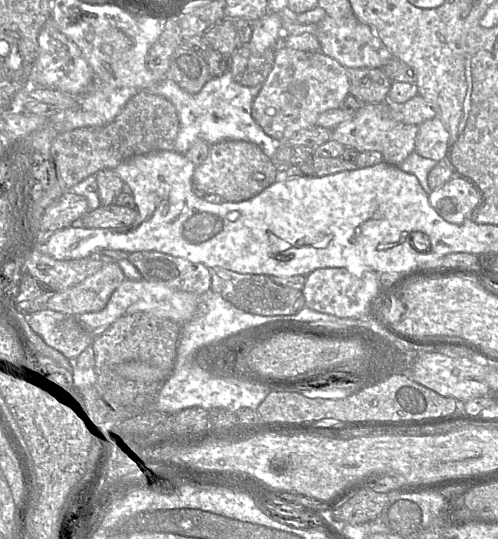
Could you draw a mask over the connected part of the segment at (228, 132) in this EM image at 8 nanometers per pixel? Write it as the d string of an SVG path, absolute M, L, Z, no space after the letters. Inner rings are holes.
M230 71L218 77L212 77L196 94L183 90L176 82L166 78L145 91L160 95L169 100L176 108L179 117L179 132L175 142L175 151L185 154L195 142L203 140L209 145L224 140L243 140L259 146L270 158L273 158L282 142L262 129L252 117L252 104L262 85L247 87L238 84Z

